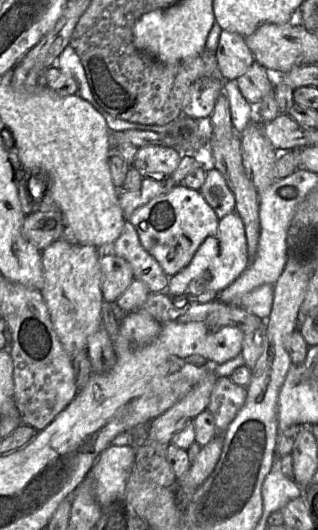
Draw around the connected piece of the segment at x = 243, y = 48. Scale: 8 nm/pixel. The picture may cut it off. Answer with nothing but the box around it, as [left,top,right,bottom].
[215,30,256,81]

